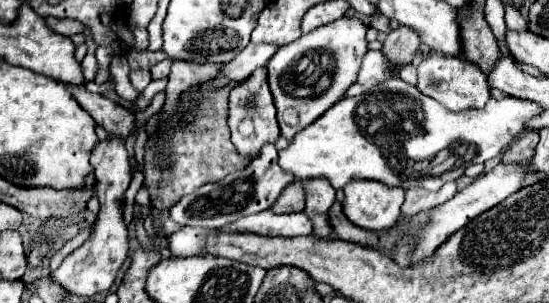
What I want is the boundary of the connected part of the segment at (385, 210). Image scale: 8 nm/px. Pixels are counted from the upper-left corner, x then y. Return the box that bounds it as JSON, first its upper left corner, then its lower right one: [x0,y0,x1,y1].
[343,180,405,230]

